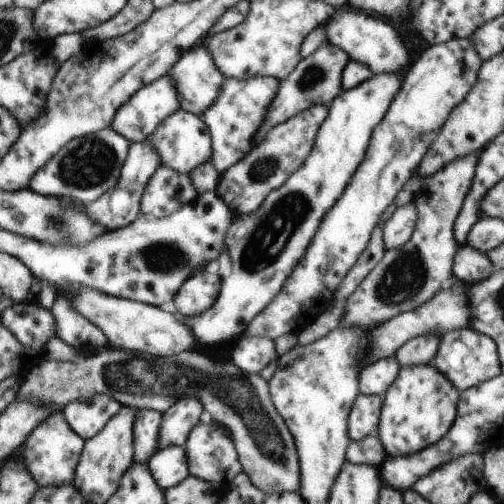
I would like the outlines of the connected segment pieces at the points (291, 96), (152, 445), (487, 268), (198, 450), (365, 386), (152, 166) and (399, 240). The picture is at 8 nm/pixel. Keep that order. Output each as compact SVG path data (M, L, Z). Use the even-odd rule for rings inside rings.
M328 43L322 44L313 54L300 60L296 64L296 68L284 80L278 82L276 96L270 104L270 110L266 112L266 118L262 120L262 126L258 128L258 132L254 132L252 149L264 140L264 136L274 126L286 122L292 116L311 108L311 106L327 105L334 101L336 96L343 90L341 84L342 70L348 64L348 60L349 57L346 52L334 48L332 44Z
M144 406L134 418L133 464L148 464L150 456L158 451L158 434L162 430L162 413Z
M467 243L458 246L454 254L454 264L452 264L453 277L457 282L480 282L493 271L494 266L486 252L480 252Z
M199 421L188 434L184 448L188 458L188 465L190 466L190 475L210 482L216 487L221 484L230 485L232 480L240 472L243 472L232 439L228 433L220 428L220 425L215 424L213 421L210 424L204 424Z
M395 356L382 358L367 365L359 376L359 390L362 395L384 396L396 380L399 363Z
M148 139L140 143L132 143L126 161L122 166L118 183L94 203L84 204L82 206L84 214L94 224L104 226L107 231L119 230L130 225L140 214L141 197L150 176L153 176L161 165L160 154L156 152L156 148L148 142Z
M414 201L402 208L398 208L392 216L394 220L388 220L384 226L384 248L385 250L396 250L405 246L412 237L415 230L418 210Z

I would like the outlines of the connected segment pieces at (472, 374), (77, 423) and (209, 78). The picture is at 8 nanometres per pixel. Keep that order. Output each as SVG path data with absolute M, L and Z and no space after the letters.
M458 328L446 332L441 338L432 365L448 378L459 394L502 373L495 341L486 334L481 334L470 328Z
M98 394L88 400L74 400L64 407L62 414L73 432L86 441L101 432L122 405L112 396Z
M205 42L190 48L168 72L183 110L202 116L218 98L224 76L214 64Z

